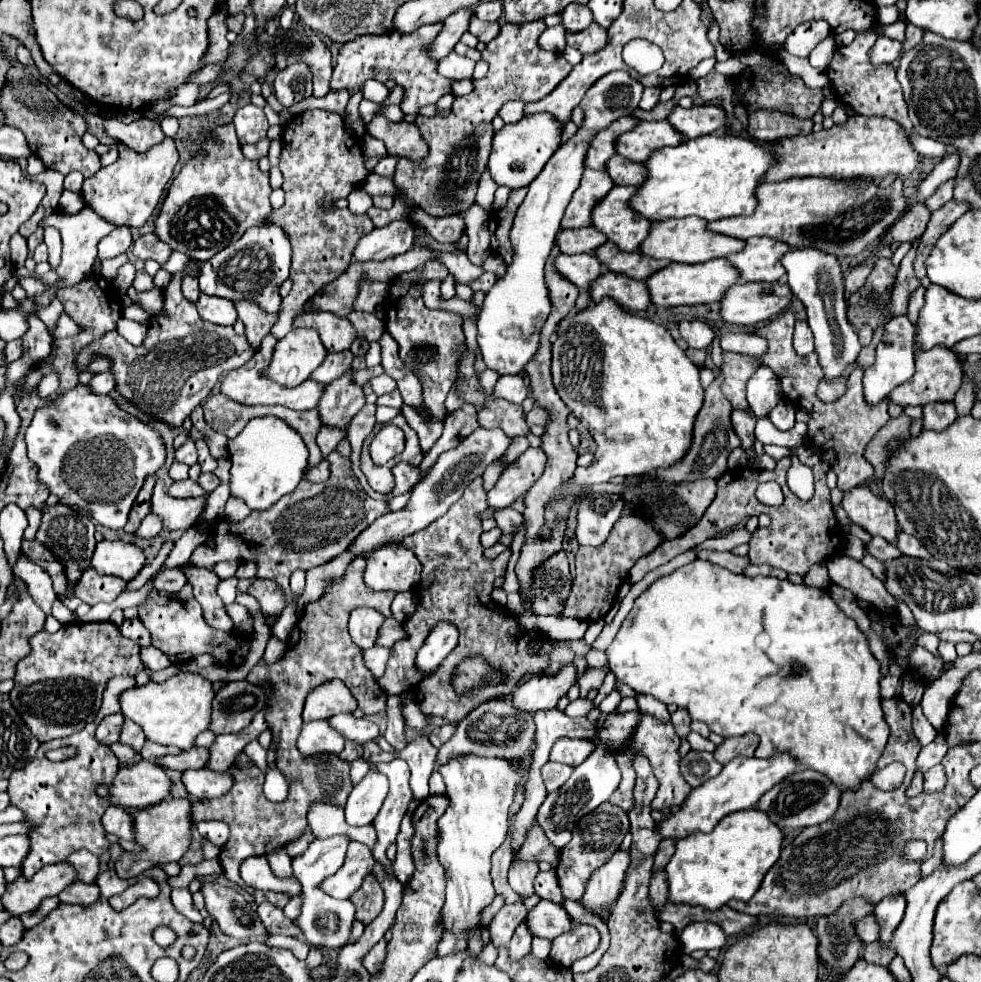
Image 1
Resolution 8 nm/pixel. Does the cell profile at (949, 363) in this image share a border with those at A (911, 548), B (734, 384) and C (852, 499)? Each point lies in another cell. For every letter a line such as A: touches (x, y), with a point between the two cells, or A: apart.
A: apart
B: apart
C: apart

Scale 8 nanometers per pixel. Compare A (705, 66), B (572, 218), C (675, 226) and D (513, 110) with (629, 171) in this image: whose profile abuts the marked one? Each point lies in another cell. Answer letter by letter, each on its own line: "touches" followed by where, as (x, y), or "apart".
A: apart
B: touches (611, 177)
C: apart
D: apart

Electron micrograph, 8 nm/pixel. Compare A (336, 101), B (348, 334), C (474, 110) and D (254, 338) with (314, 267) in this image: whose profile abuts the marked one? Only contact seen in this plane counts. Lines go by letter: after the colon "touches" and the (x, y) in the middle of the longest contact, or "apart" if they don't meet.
A: touches (320, 109)
B: touches (293, 318)
C: touches (370, 219)
D: touches (274, 323)

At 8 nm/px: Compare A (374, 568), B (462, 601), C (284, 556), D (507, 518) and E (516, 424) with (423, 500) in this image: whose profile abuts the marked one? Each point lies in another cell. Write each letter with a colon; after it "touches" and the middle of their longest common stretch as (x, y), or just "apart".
A: touches (384, 545)
B: touches (444, 513)
C: touches (367, 527)
D: apart
E: touches (497, 427)

